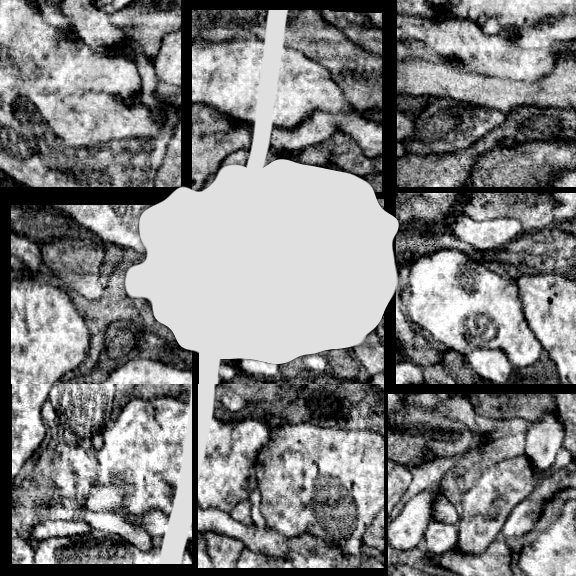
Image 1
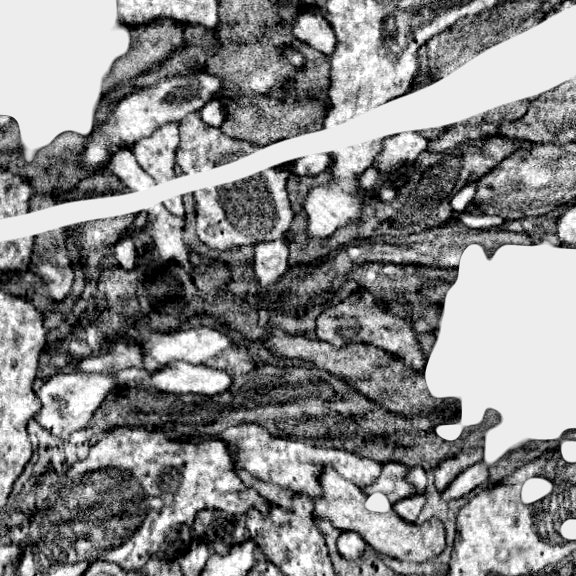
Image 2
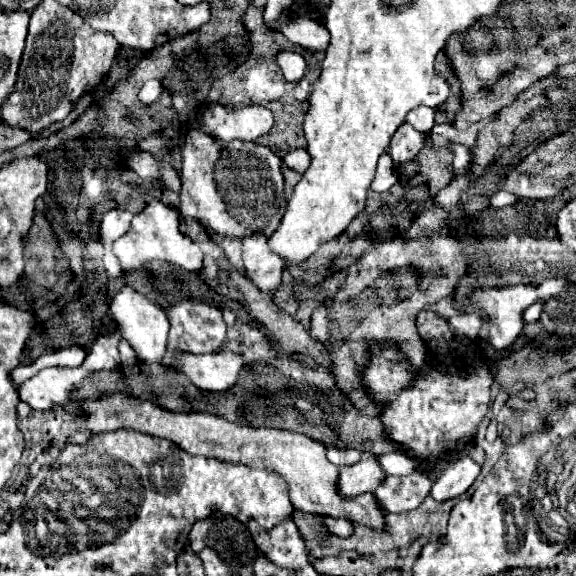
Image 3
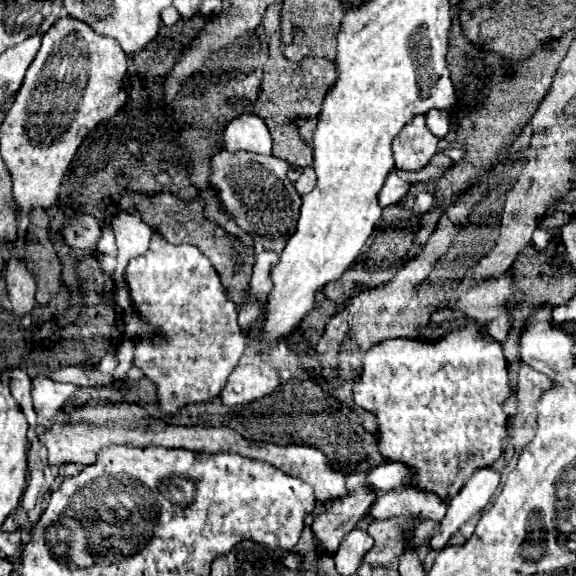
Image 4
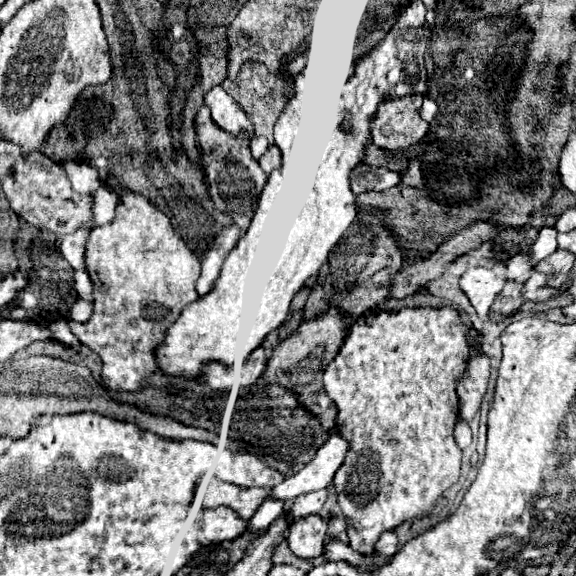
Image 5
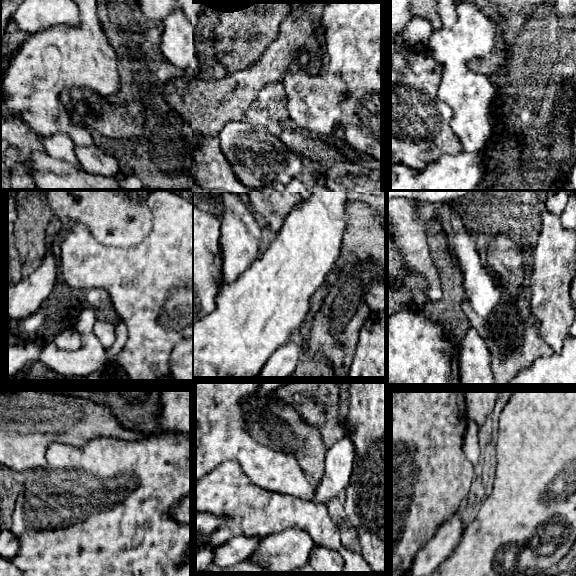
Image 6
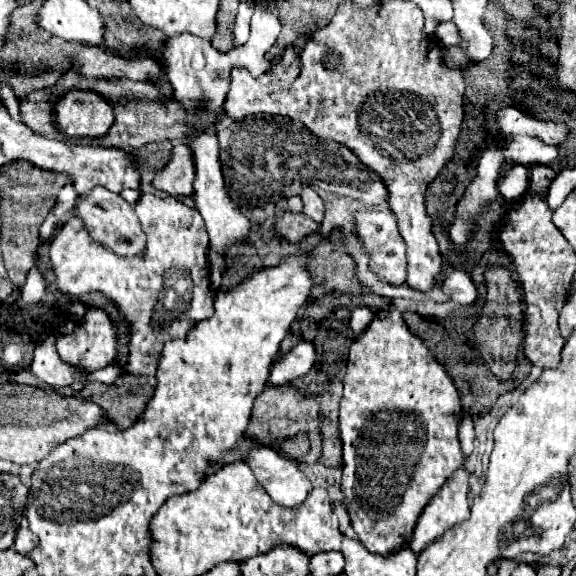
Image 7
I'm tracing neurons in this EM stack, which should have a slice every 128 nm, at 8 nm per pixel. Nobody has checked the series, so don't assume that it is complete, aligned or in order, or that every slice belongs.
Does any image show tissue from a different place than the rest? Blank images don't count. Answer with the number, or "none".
none

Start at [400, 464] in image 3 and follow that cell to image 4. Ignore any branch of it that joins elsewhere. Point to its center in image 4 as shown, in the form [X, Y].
[387, 477]

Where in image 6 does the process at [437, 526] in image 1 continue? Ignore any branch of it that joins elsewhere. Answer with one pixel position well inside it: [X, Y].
[281, 553]

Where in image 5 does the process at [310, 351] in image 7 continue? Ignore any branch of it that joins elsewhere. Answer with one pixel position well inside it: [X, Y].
[221, 379]

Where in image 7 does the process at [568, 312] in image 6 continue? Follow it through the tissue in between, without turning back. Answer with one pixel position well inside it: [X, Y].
[544, 260]

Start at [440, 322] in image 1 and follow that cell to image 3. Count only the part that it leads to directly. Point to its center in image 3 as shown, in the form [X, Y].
[504, 305]

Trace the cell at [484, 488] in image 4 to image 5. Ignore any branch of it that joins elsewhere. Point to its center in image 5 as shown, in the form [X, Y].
[387, 546]

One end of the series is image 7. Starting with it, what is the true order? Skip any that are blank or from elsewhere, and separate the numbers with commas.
7, 6, 5, 4, 3, 2, 1

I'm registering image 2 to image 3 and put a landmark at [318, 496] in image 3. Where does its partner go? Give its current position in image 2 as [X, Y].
[324, 513]

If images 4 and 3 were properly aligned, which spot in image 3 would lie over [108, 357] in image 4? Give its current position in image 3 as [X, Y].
[91, 341]

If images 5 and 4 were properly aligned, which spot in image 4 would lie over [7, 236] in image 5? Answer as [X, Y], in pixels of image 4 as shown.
[39, 262]

